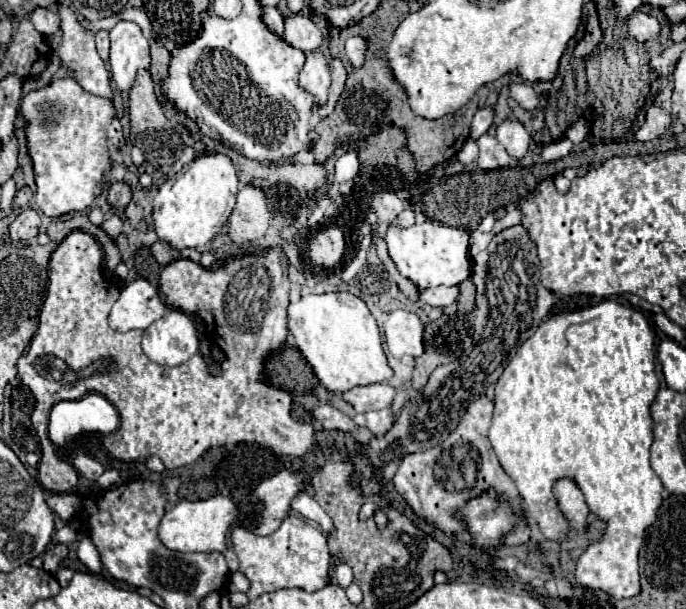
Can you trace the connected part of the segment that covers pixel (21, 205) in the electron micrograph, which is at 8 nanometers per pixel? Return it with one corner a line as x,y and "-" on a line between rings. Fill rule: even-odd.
25,185
25,187
21,187
19,191
17,191
17,195
15,195
15,209
25,209
25,207
29,207
29,201
31,201
31,197
33,197
33,191

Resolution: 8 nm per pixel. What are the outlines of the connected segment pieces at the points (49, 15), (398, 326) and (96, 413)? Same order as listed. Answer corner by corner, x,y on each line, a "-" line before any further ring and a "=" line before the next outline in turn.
37,7
37,9
33,11
33,15
31,15
31,21
33,21
35,29
37,29
39,33
47,35
47,37
59,33
59,23
61,23
61,19
59,19
57,11
53,11
53,9
41,9
41,7
=
405,309
389,313
389,319
385,321
385,341
387,341
389,353
397,359
405,355
421,357
425,351
423,331
425,331
425,325
415,313
=
87,393
77,401
59,401
51,409
48,434
57,447
65,447
73,436
85,433
113,433
119,427
119,413
99,393

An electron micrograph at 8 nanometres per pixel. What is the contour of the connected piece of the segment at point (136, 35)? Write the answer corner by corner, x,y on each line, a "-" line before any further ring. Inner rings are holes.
119,21
111,29
111,75
119,91
131,91
137,71
149,69
149,43
139,25
133,21

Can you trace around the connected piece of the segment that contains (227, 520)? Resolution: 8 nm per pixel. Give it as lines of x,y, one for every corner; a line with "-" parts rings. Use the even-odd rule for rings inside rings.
215,495
205,501
179,501
173,509
165,513
165,517
159,523
159,539
165,547
171,551
181,551
181,553
195,553
195,551
219,551
221,545
225,545
227,529
235,519
243,517
243,511
233,503
231,497

